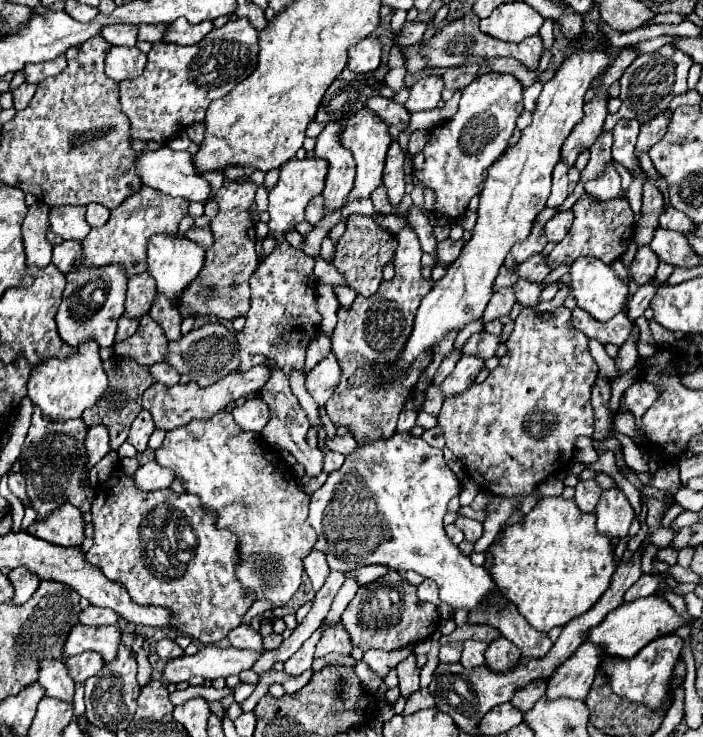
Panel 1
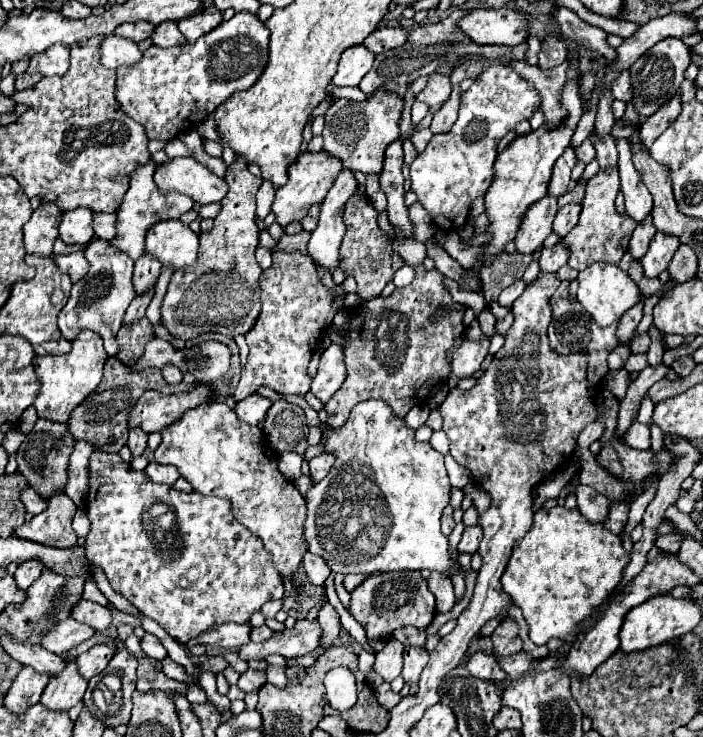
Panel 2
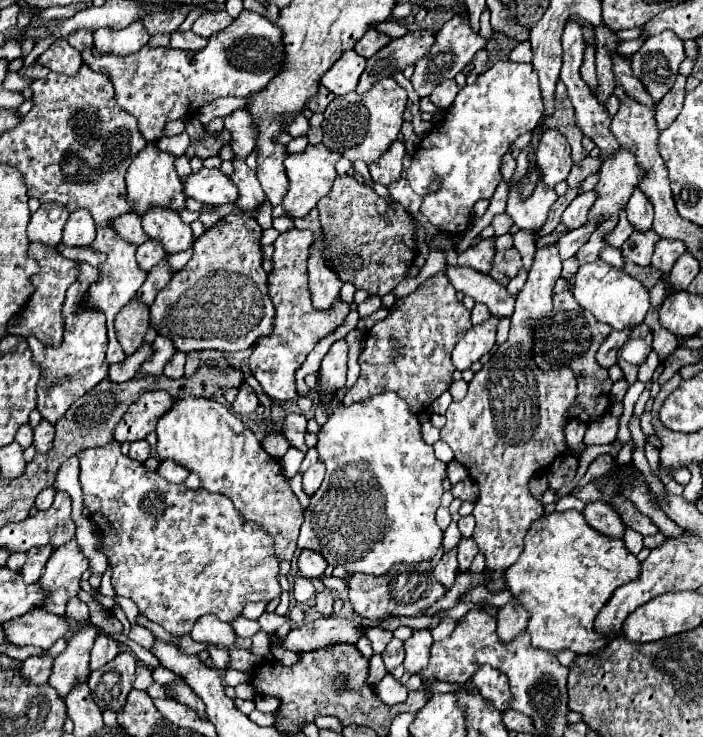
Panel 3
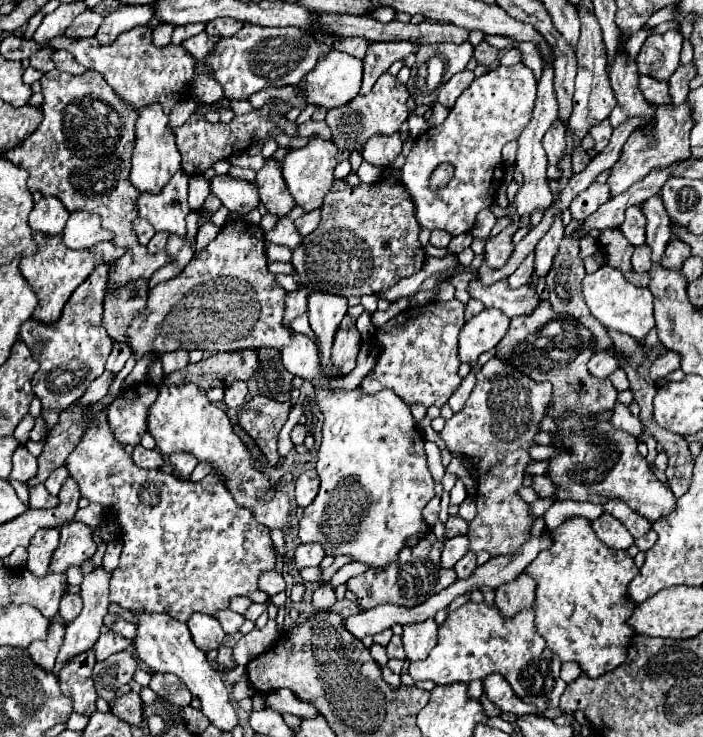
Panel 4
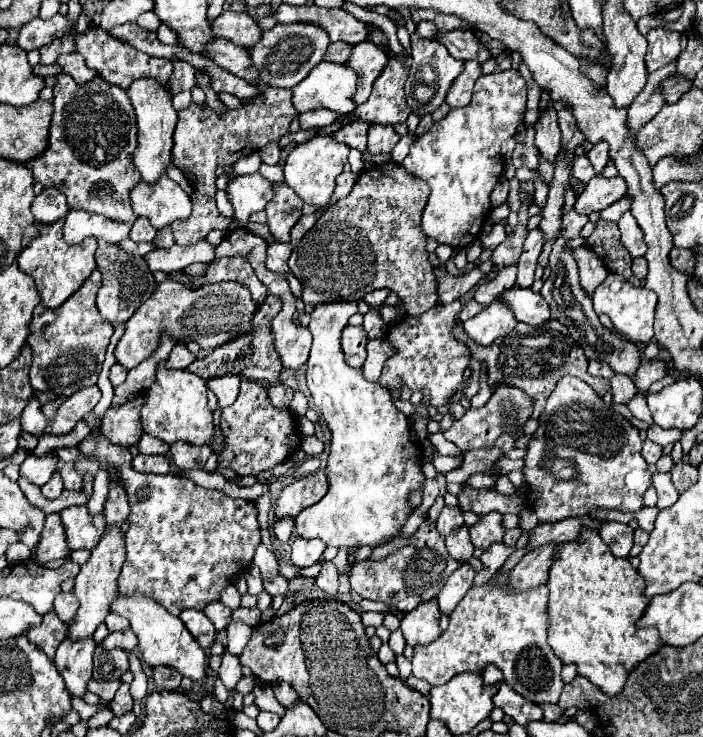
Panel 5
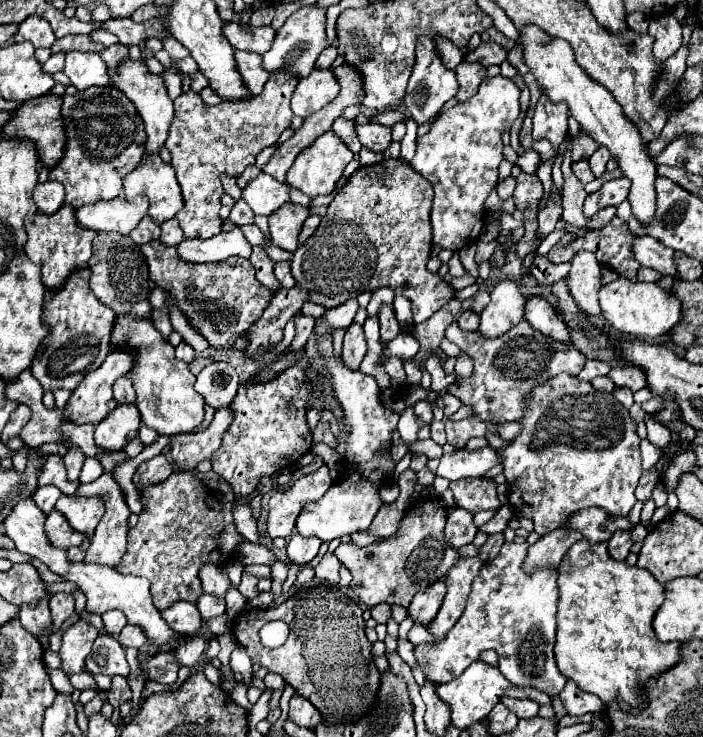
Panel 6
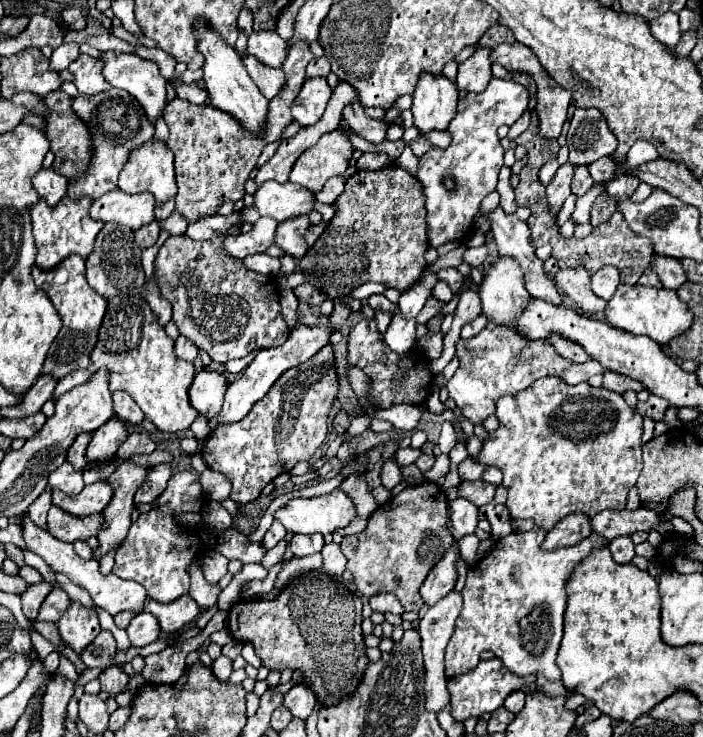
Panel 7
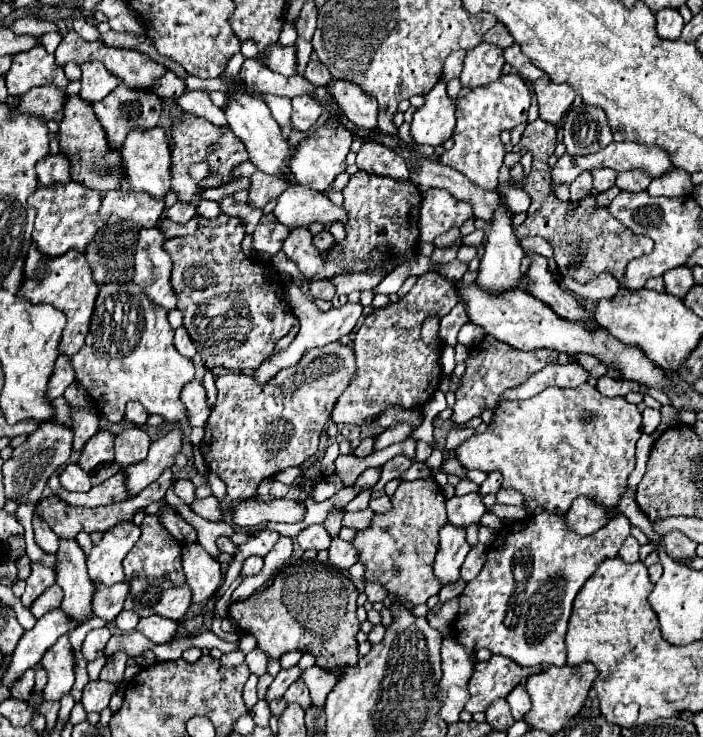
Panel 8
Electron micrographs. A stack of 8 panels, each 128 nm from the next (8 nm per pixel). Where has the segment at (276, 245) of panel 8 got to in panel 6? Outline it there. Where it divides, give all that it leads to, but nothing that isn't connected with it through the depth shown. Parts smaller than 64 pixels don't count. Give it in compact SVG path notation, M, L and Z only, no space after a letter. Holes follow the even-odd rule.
M234 228L232 232L220 232L214 238L208 240L182 240L176 246L178 254L182 256L182 260L186 262L218 262L218 260L226 260L230 256L244 256L248 258L252 252L250 242L244 238L240 228Z

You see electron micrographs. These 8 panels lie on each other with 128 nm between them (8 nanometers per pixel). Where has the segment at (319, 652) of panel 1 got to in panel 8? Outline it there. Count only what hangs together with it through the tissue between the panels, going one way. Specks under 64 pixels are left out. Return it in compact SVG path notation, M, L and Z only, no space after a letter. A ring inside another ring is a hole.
M334 538L328 552L330 552L328 564L338 570L348 570L358 560L358 552L354 550L354 546L350 542L344 542L342 538Z

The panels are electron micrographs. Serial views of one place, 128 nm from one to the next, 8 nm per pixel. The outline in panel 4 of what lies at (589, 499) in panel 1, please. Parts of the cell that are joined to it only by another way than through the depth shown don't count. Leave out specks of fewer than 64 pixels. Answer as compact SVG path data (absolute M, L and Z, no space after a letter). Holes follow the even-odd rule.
M604 512L602 516L598 516L592 522L592 528L598 534L598 538L604 540L604 544L610 546L610 548L622 548L622 550L626 550L628 546L634 544L634 538L626 530L626 526L620 520L616 520L612 514L608 514L608 512Z

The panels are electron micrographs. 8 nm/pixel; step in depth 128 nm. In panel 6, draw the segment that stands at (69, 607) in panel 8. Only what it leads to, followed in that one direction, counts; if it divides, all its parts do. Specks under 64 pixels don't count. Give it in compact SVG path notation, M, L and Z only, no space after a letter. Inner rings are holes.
M80 620L78 624L70 626L62 636L60 646L60 660L62 660L62 672L72 676L84 672L86 656L92 650L92 644L98 636L98 630L90 626L86 620Z

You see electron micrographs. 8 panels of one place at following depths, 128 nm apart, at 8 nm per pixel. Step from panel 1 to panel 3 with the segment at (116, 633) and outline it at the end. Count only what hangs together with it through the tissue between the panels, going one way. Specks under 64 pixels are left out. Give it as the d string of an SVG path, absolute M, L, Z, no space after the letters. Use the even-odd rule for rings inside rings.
M30 610L20 618L2 624L6 636L16 646L40 646L52 648L58 638L70 638L74 634L72 624L64 616L56 616L44 610Z

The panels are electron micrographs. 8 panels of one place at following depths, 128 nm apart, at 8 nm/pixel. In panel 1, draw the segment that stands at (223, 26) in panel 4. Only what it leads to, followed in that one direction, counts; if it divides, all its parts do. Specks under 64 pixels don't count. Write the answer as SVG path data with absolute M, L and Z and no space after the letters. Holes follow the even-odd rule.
M176 20L176 22L168 24L164 42L190 46L194 42L200 42L212 28L214 28L212 22L200 22L200 24L192 26L192 24L188 24L188 20Z

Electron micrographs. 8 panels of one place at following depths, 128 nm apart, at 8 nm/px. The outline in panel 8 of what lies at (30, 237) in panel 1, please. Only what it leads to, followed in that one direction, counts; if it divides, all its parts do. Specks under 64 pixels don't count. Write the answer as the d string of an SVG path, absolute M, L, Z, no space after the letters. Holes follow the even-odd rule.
M46 156L36 164L40 186L56 188L58 184L70 182L70 162L64 156Z

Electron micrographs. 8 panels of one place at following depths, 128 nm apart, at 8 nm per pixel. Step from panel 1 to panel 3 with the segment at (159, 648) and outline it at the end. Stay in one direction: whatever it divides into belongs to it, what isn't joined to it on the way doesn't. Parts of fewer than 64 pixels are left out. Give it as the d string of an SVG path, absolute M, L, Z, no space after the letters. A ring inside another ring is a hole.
M138 626L138 628L134 628L134 630L130 630L130 634L128 634L128 638L130 640L134 640L134 642L138 642L142 648L146 648L146 650L150 650L152 646L154 646L154 634L148 630L148 628L144 628L144 626Z

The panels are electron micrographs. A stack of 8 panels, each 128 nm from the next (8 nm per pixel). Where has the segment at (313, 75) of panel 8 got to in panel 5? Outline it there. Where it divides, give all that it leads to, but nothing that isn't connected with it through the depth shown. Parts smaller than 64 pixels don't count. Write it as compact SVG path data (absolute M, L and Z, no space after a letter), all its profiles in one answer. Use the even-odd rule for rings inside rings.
M332 42L332 44L328 46L328 52L326 52L324 60L332 60L332 62L340 62L340 64L344 64L344 62L350 58L352 50L354 50L354 46L352 46L352 44Z

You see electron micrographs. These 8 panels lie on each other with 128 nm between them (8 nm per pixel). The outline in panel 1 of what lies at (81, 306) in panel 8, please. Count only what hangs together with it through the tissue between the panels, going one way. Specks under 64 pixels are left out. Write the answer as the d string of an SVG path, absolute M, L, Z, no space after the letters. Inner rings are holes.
M64 240L62 244L54 246L54 250L52 250L52 264L66 274L66 272L70 272L74 268L74 264L80 260L80 256L82 256L80 242ZM94 340L84 342L70 360L46 360L36 366L28 380L28 398L42 408L42 416L50 422L80 418L86 408L92 408L106 392L106 374L102 372L102 360L98 356L98 344Z

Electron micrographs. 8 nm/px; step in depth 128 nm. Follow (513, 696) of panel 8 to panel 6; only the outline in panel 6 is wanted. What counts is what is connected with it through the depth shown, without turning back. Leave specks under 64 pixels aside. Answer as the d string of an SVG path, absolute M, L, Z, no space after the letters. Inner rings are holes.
M502 696L502 700L500 700L502 704L506 704L506 708L510 708L518 718L534 718L534 716L538 716L538 704L536 702L532 702L532 700L528 700L528 698L522 698L522 700L518 700L518 698L508 698L508 696Z

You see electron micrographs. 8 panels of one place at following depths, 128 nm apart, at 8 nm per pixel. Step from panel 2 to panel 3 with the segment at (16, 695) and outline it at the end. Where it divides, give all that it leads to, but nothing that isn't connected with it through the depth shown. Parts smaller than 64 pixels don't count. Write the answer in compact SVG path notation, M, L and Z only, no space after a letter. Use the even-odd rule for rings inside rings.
M30 656L22 662L20 676L26 684L42 686L42 684L46 684L50 670L52 670L52 658L50 656Z

